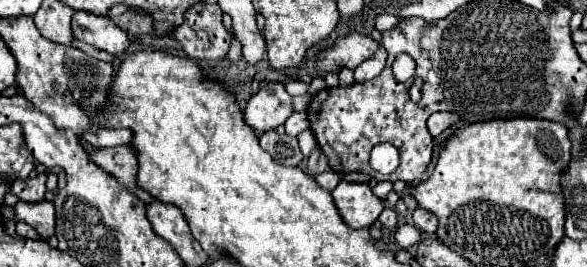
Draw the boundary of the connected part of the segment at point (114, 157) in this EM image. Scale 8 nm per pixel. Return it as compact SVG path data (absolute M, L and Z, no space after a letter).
M131 144L113 146L113 148L101 148L99 152L91 154L91 160L101 166L105 172L115 176L131 194L135 194L145 204L153 202L154 198L149 196L141 186L137 186L137 152Z

